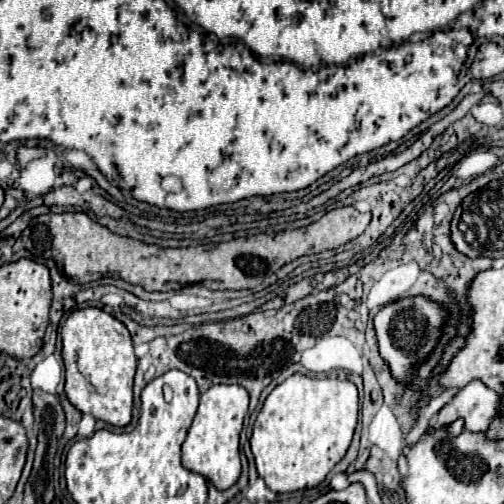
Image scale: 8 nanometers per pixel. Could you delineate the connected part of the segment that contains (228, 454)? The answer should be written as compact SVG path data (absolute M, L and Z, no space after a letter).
M213 385L201 393L201 403L183 443L183 467L209 479L217 491L233 487L241 475L239 435L249 409L249 393L241 385Z

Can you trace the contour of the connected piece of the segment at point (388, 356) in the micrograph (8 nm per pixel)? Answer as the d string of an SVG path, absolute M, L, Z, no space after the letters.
M423 295L393 301L375 315L379 355L389 365L391 375L399 383L407 383L407 379L411 377L411 365L425 361L435 351L435 347L441 341L443 325L447 323L447 319L449 319L449 309L443 309L437 301L431 301L429 297Z

